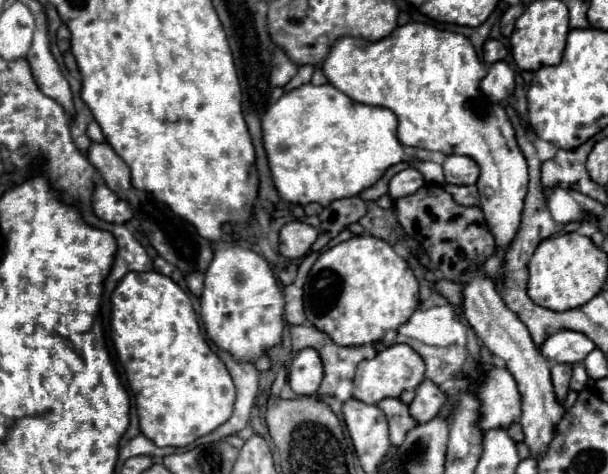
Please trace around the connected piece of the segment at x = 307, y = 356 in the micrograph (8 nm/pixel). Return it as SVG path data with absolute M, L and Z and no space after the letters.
M302 349L290 363L288 383L296 395L314 395L322 381L322 363L316 349Z

